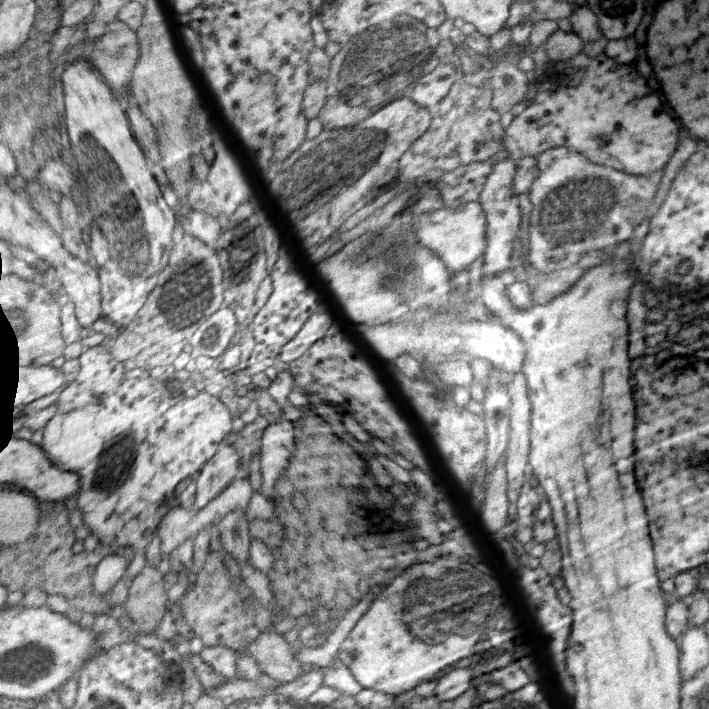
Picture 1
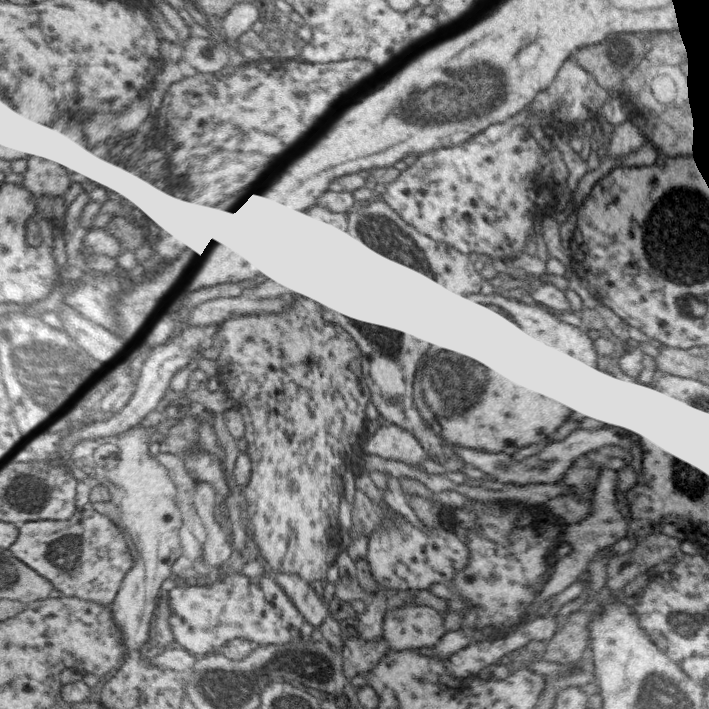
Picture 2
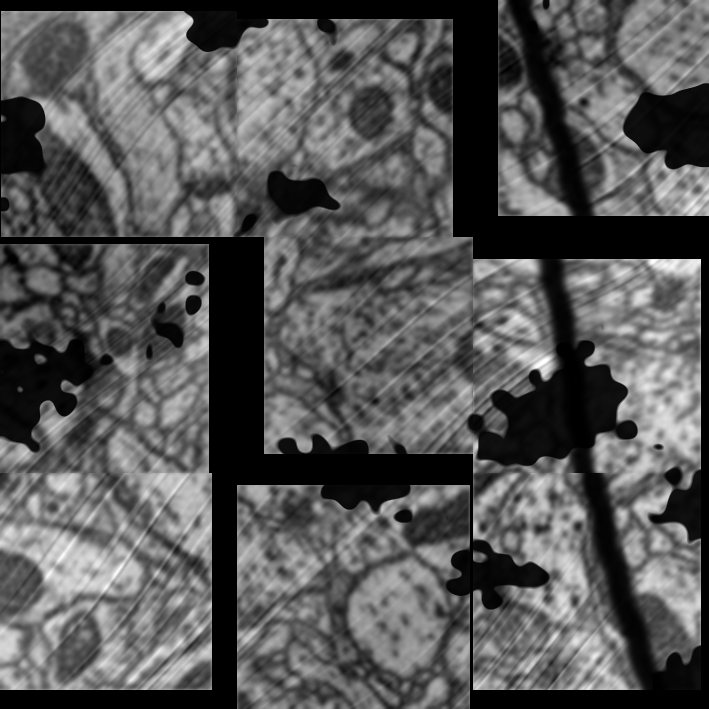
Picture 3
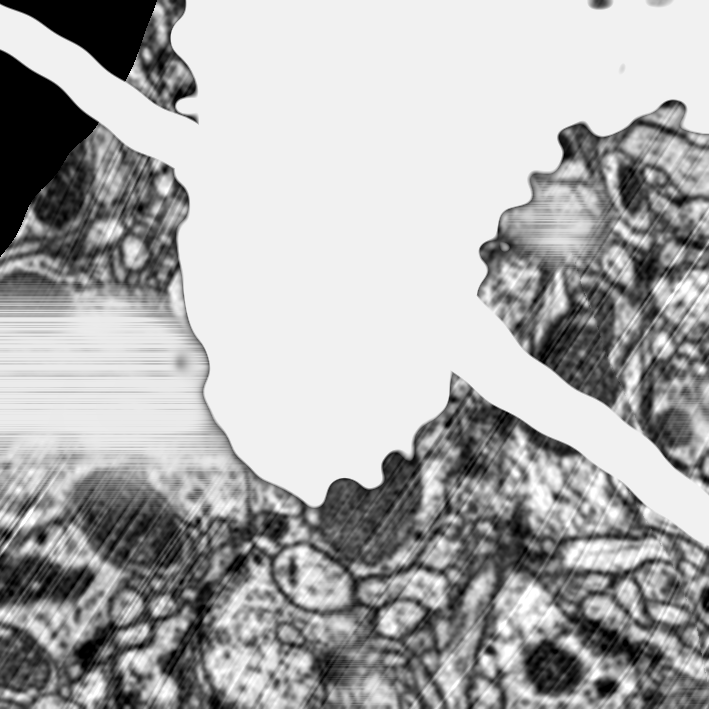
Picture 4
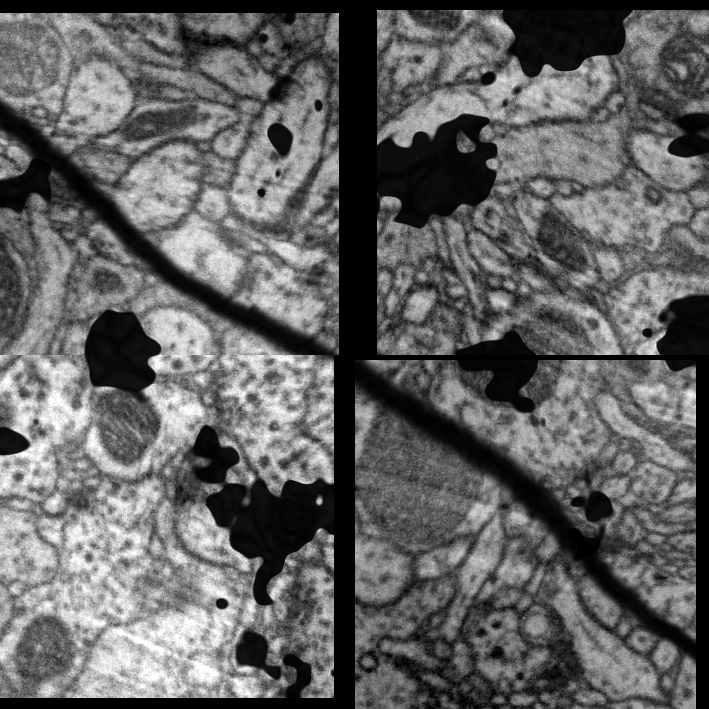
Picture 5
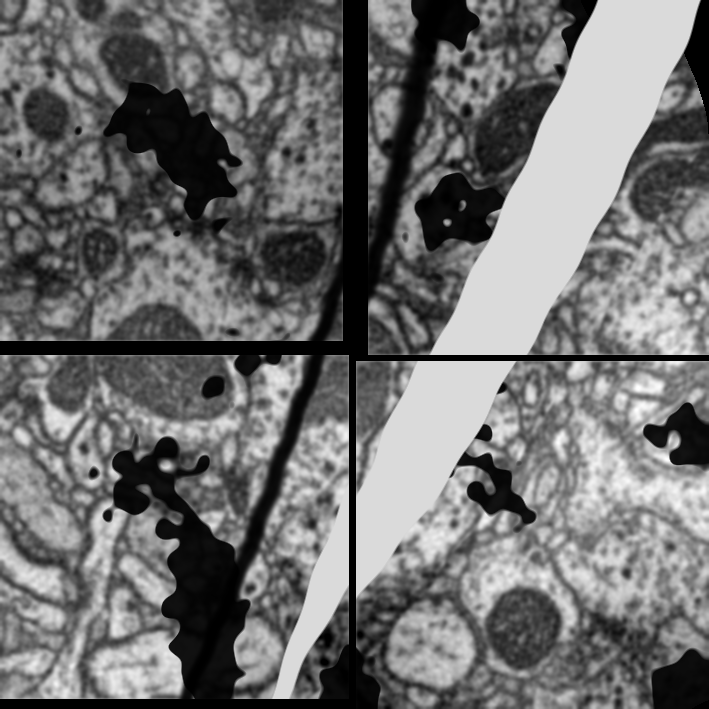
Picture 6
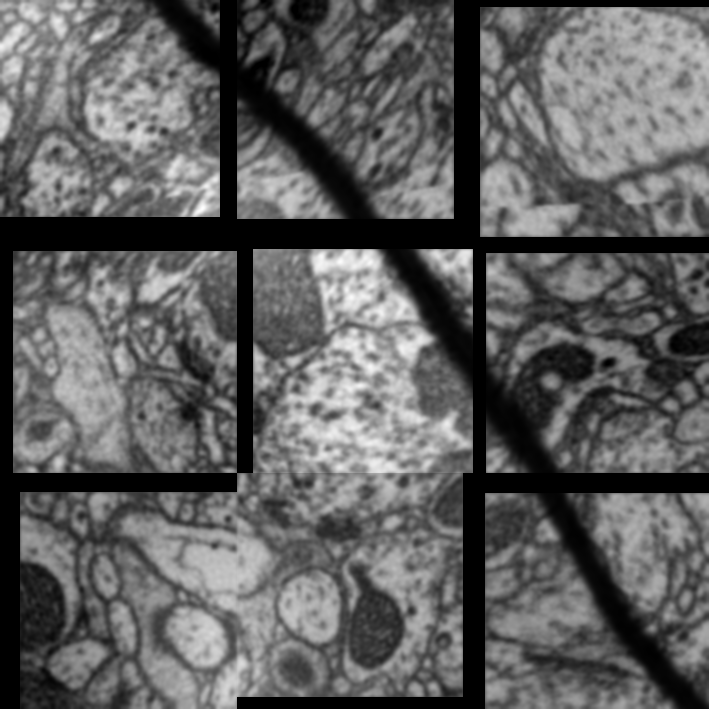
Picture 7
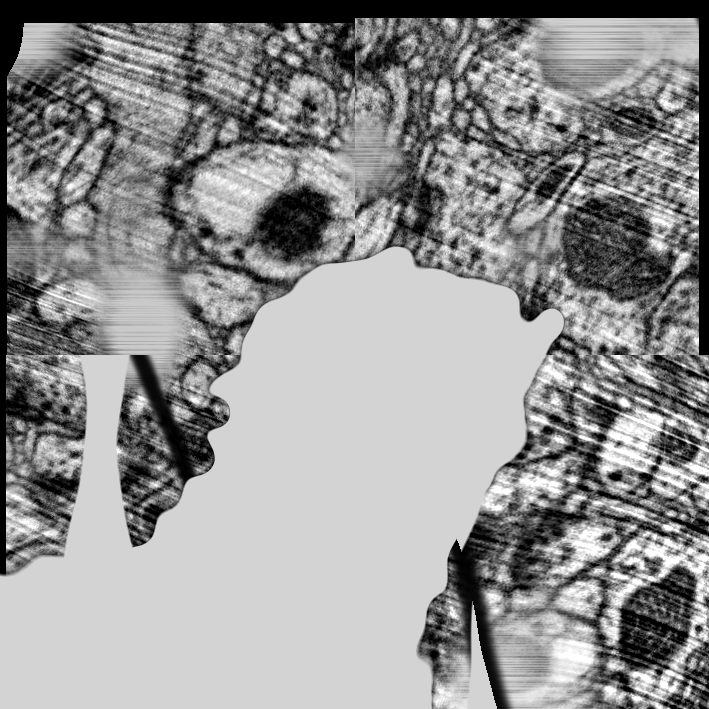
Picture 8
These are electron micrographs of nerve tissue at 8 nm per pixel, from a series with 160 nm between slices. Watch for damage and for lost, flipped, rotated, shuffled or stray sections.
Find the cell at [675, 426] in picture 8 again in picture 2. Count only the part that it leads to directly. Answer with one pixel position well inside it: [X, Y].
[100, 344]

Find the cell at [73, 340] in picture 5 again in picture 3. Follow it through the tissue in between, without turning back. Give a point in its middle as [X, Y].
[368, 707]

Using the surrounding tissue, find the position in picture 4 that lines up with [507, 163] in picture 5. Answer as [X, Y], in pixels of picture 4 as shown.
[613, 145]

